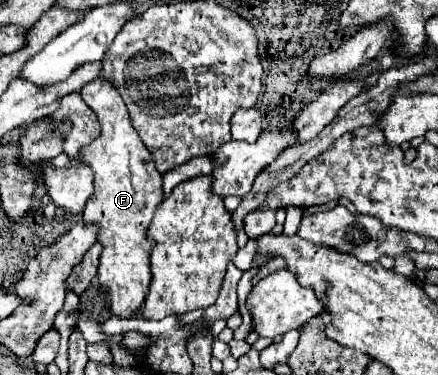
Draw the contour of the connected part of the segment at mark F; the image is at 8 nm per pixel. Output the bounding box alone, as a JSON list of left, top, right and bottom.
[81,79,163,317]

